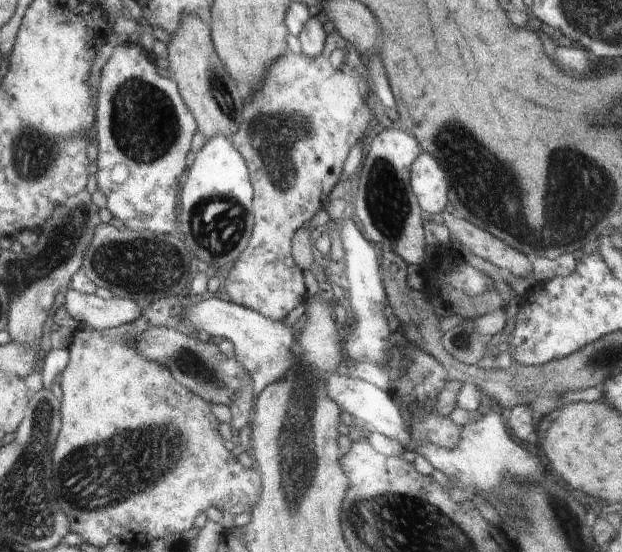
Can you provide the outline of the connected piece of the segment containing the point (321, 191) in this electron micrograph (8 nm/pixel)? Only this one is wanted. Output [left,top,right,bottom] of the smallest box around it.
[225,31,372,321]

